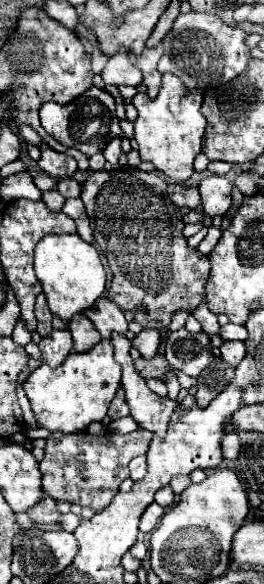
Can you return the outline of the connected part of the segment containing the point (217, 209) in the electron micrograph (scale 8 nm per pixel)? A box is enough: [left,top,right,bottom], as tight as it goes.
[199,175,231,217]

